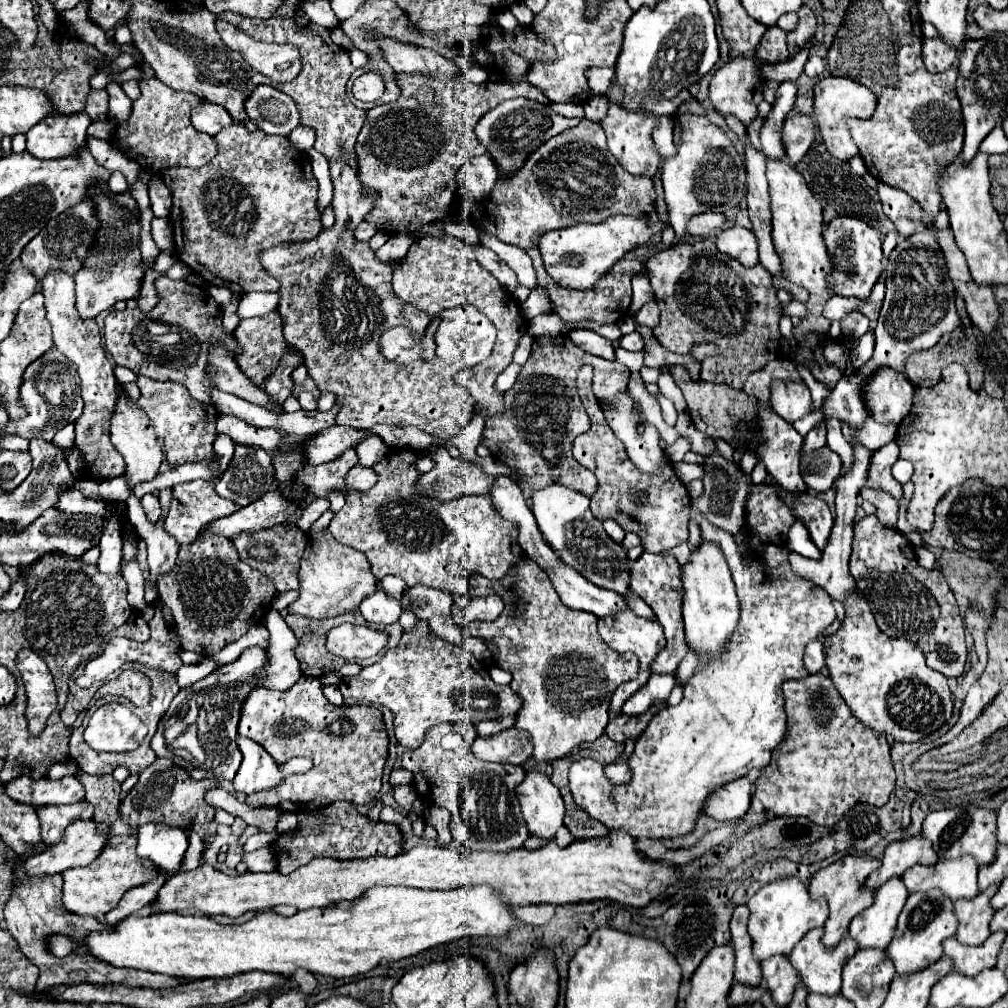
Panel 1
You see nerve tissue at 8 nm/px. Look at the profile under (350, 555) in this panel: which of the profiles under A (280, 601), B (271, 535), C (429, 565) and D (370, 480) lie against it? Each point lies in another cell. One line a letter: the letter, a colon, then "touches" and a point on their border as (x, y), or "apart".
A: touches (294, 600)
B: touches (300, 564)
C: touches (357, 550)
D: apart

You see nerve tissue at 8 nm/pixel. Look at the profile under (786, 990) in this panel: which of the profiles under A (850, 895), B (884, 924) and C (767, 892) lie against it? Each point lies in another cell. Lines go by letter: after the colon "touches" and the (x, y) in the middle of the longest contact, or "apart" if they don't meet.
A: apart
B: apart
C: touches (774, 956)

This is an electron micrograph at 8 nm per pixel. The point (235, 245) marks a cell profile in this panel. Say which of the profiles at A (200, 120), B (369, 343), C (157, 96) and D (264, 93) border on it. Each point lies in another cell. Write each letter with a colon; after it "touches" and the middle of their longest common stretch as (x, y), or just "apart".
A: touches (224, 128)
B: touches (265, 268)
C: touches (198, 166)
D: touches (272, 133)

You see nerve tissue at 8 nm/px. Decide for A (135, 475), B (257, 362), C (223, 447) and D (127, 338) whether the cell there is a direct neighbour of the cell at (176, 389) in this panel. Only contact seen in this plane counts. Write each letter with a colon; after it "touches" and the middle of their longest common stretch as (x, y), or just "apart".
A: touches (152, 429)
B: apart
C: touches (216, 452)
D: touches (175, 382)

